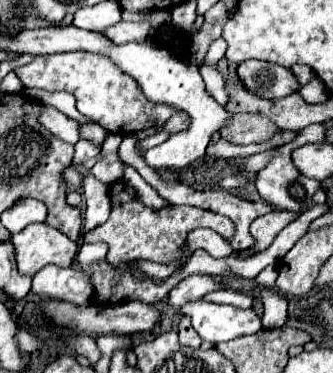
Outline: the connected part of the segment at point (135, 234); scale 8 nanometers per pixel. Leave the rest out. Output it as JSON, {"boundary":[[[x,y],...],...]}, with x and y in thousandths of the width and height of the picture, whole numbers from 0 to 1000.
{"boundary":[[[357,499],[333,509],[333,579],[315,601],[267,617],[249,627],[261,649],[315,649],[327,660],[321,697],[339,713],[387,708],[405,697],[453,697],[477,708],[538,708],[550,718],[574,681],[556,670],[556,643],[574,617],[586,611],[634,611],[652,627],[688,649],[700,638],[700,595],[664,574],[646,568],[616,568],[610,558],[580,558],[580,552],[502,552],[489,563],[453,563],[429,552],[411,531],[405,515],[387,499]]]}

